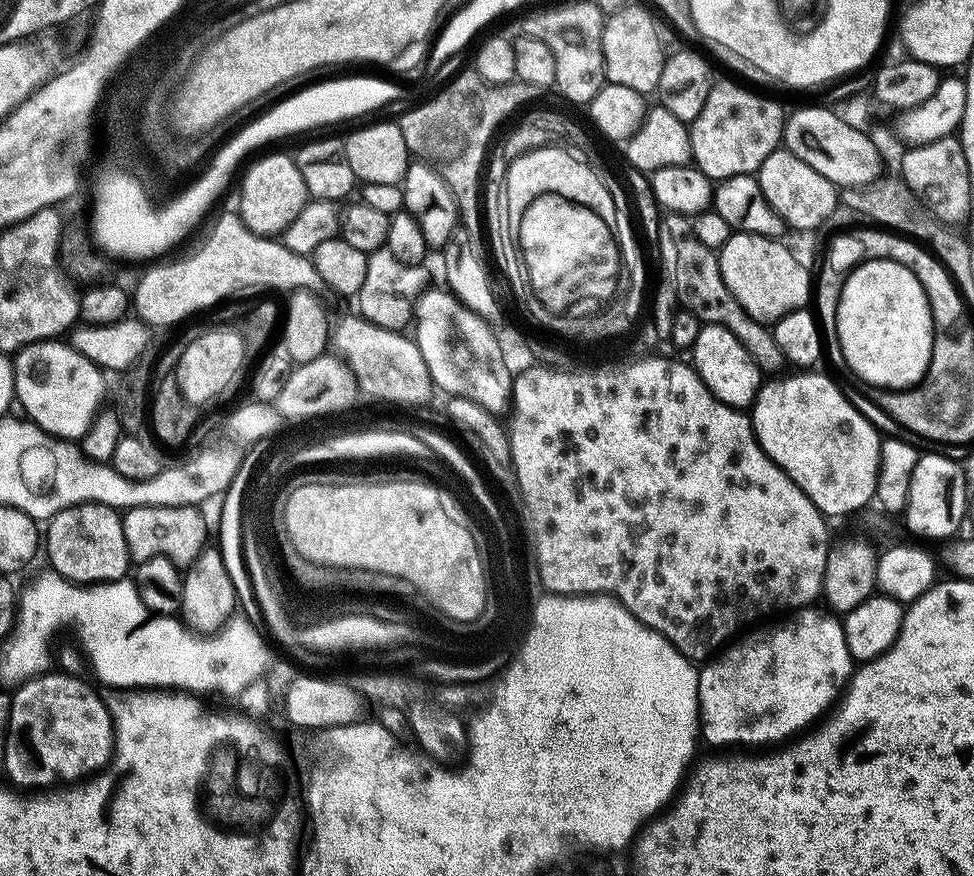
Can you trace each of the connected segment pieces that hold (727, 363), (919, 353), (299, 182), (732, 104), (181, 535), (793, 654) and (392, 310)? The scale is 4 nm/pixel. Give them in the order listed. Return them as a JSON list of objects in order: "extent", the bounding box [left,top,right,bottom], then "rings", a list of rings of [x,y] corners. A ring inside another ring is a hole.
[{"extent":[690,324,762,410],"rings":[[[706,324],[701,327],[697,340],[690,349],[690,363],[696,369],[696,373],[702,378],[702,382],[718,397],[723,404],[729,404],[732,408],[741,410],[751,409],[756,400],[756,395],[760,393],[762,383],[762,369],[757,366],[755,358],[748,353],[748,348],[743,342],[724,324]]]},{"extent":[836,260,932,389],"rings":[[[867,260],[848,273],[836,307],[836,325],[848,372],[873,384],[873,389],[911,388],[930,366],[932,311],[918,278],[896,260]]]},{"extent":[238,152,309,237],"rings":[[[276,152],[273,156],[264,156],[248,168],[244,181],[240,184],[240,209],[238,215],[252,232],[260,236],[275,237],[276,232],[288,228],[296,219],[301,219],[309,203],[308,187],[300,165],[291,155],[283,156]]]},{"extent":[690,80,785,182],"rings":[[[732,80],[713,83],[702,114],[690,124],[691,163],[713,182],[759,173],[762,162],[781,147],[785,119],[785,110],[774,101]]]},{"extent":[122,504,208,566],"rings":[[[191,504],[181,508],[129,508],[123,513],[122,519],[128,554],[136,562],[166,556],[178,566],[187,566],[206,544],[204,535],[207,535],[208,529],[199,507]]]},{"extent":[698,610,854,748],"rings":[[[796,610],[787,618],[777,619],[780,620],[777,624],[745,631],[737,644],[729,643],[699,669],[698,702],[703,743],[705,740],[716,748],[728,748],[731,744],[776,744],[790,739],[803,724],[810,723],[832,703],[837,703],[842,688],[840,690],[836,684],[844,686],[852,680],[854,661],[846,646],[843,623],[835,615],[823,616],[812,611],[816,610]]]},{"extent":[356,245,428,331],"rings":[[[387,245],[369,253],[366,268],[366,279],[356,297],[357,311],[363,318],[385,329],[403,331],[411,323],[414,314],[414,301],[423,291],[428,278],[424,266],[408,265],[397,258]]]}]

